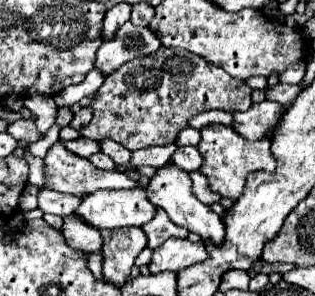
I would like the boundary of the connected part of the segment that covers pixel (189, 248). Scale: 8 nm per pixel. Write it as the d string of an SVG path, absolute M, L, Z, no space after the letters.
M167 239L161 247L153 251L153 259L149 263L151 273L161 273L161 271L175 271L179 273L181 269L187 269L195 263L201 263L207 259L207 249L205 243L191 243L189 239Z

